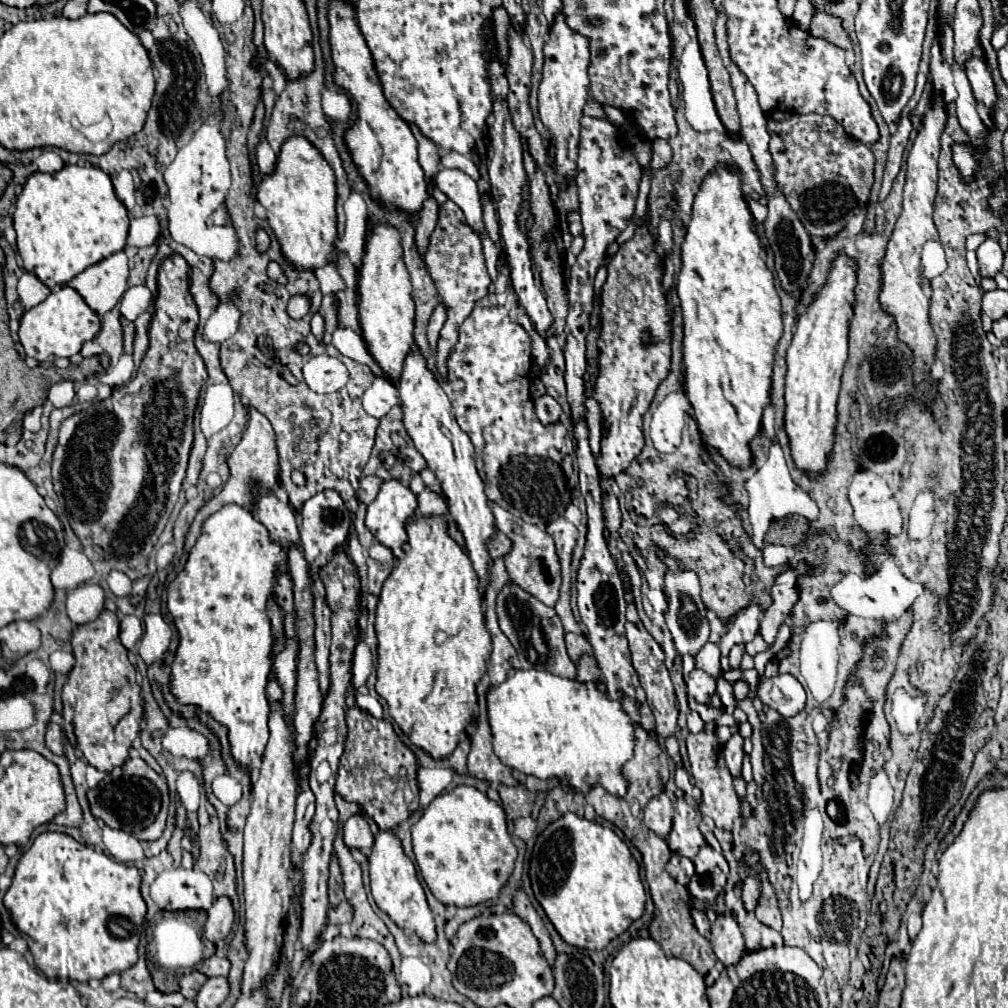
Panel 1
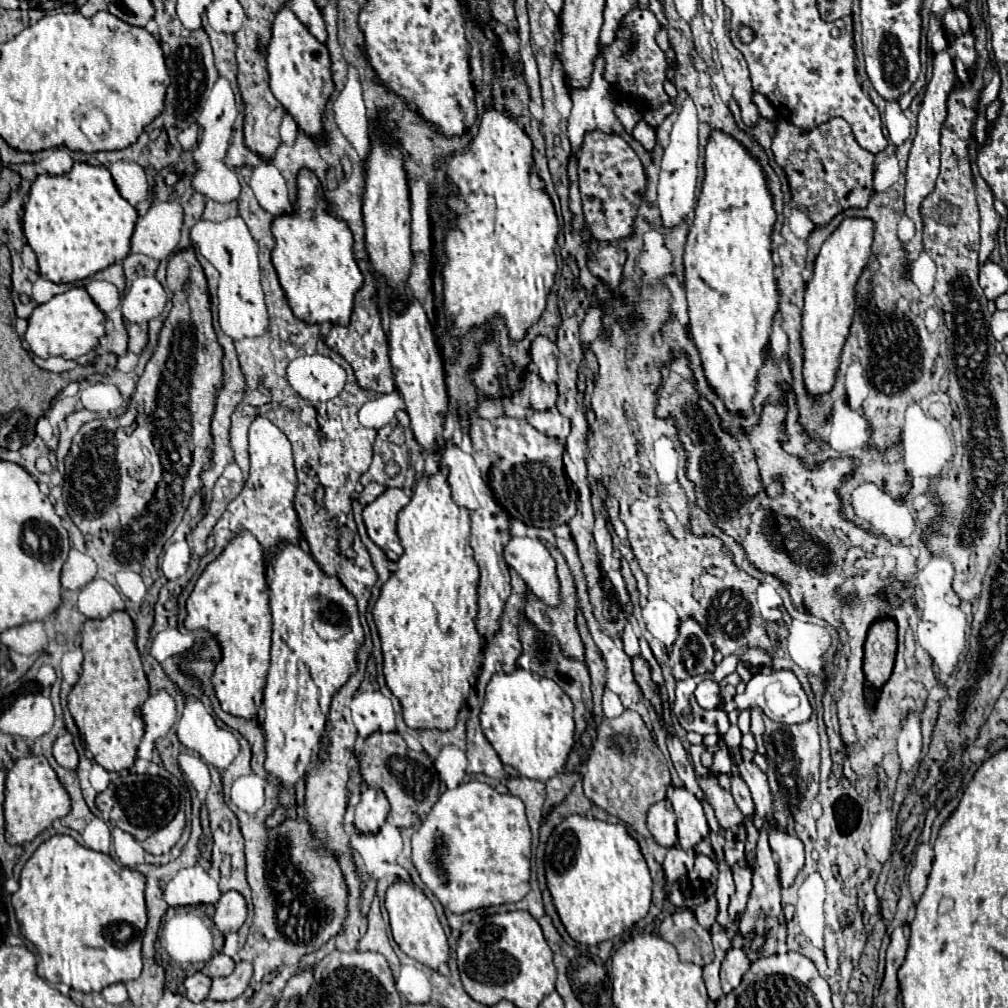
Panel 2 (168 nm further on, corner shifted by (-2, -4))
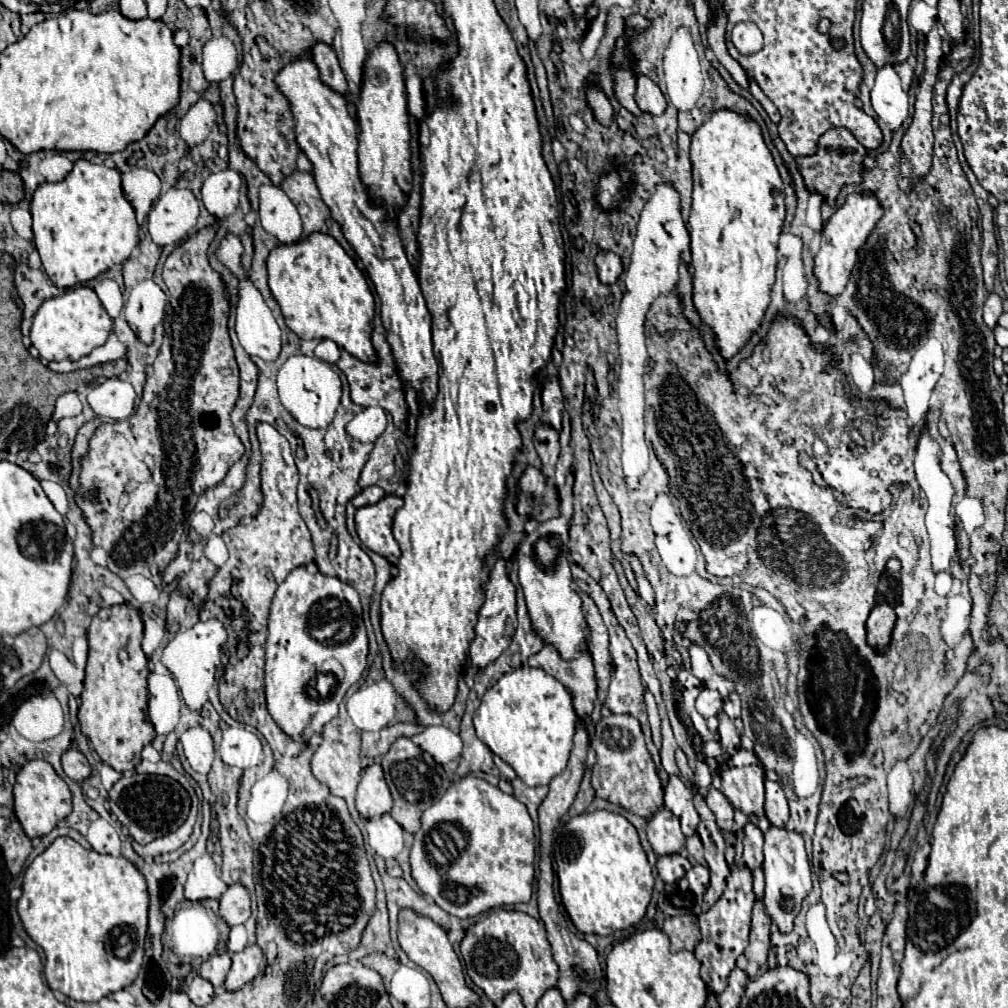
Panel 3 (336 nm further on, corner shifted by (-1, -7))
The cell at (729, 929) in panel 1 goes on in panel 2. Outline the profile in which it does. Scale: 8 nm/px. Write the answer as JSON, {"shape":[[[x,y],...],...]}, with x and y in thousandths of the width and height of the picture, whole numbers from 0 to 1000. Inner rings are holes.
{"shape":[[[726,939],[720,945],[720,951],[714,959],[714,971],[716,971],[716,983],[722,987],[726,981],[730,981],[730,977],[734,977],[738,965],[742,963],[744,953],[740,949],[740,945],[736,941]]]}

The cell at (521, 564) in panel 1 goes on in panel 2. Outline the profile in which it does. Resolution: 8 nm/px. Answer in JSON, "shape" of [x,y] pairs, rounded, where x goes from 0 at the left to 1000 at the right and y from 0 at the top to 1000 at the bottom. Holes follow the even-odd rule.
{"shape":[[[540,537],[540,541],[546,545],[546,549],[550,551],[550,555],[552,555],[552,559],[554,559],[554,564],[552,564],[552,566],[554,566],[554,574],[556,574],[556,592],[558,592],[558,598],[556,598],[552,604],[548,604],[548,602],[540,600],[532,590],[528,590],[528,588],[524,586],[524,594],[522,594],[522,612],[524,612],[524,616],[528,616],[528,620],[530,620],[532,624],[536,624],[538,628],[548,630],[548,632],[554,634],[560,652],[567,652],[567,654],[579,658],[579,638],[577,638],[575,628],[573,628],[573,622],[571,622],[573,600],[571,600],[571,582],[569,582],[569,572],[567,572],[563,561],[562,561],[558,549],[556,549],[550,541],[546,541],[544,537]]]}

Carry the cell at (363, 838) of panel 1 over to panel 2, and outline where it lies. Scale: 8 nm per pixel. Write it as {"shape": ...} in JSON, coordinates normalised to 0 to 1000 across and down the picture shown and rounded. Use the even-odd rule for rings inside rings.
{"shape":[[[361,781],[357,797],[353,801],[353,822],[357,826],[371,826],[383,816],[385,809],[385,793],[381,791],[381,785],[371,781]]]}

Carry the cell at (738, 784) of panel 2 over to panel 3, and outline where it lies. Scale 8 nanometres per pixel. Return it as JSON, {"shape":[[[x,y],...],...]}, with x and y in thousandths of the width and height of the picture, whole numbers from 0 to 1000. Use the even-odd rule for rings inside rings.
{"shape":[[[745,813],[737,819],[737,825],[739,825],[739,831],[737,831],[739,843],[735,853],[743,861],[751,861],[757,857],[757,825]]]}

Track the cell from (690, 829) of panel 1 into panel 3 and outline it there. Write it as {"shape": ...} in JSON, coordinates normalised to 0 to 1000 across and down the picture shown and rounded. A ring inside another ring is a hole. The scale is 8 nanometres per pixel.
{"shape":[[[666,770],[660,780],[660,800],[676,813],[680,829],[688,829],[693,821],[693,808],[688,800],[688,790],[674,770]]]}

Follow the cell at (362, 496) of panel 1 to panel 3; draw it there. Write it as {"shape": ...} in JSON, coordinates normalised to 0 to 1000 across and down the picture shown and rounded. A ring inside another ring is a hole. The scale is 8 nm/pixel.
{"shape":[[[366,482],[366,484],[358,486],[348,498],[350,498],[352,504],[358,504],[358,502],[364,502],[364,500],[376,498],[380,492],[382,492],[382,488],[380,488],[376,482]]]}

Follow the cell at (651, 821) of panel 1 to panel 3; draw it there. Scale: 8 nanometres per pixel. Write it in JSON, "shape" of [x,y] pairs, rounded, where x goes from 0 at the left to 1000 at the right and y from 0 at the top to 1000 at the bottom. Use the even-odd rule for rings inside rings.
{"shape":[[[658,802],[642,817],[642,833],[652,849],[670,847],[680,837],[680,829],[674,821],[674,812]]]}

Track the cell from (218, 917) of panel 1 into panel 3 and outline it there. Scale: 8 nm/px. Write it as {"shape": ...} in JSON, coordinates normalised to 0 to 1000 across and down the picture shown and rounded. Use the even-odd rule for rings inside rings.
{"shape":[[[239,877],[227,879],[225,885],[217,891],[217,909],[229,921],[245,915],[249,909],[249,895],[245,883]]]}

